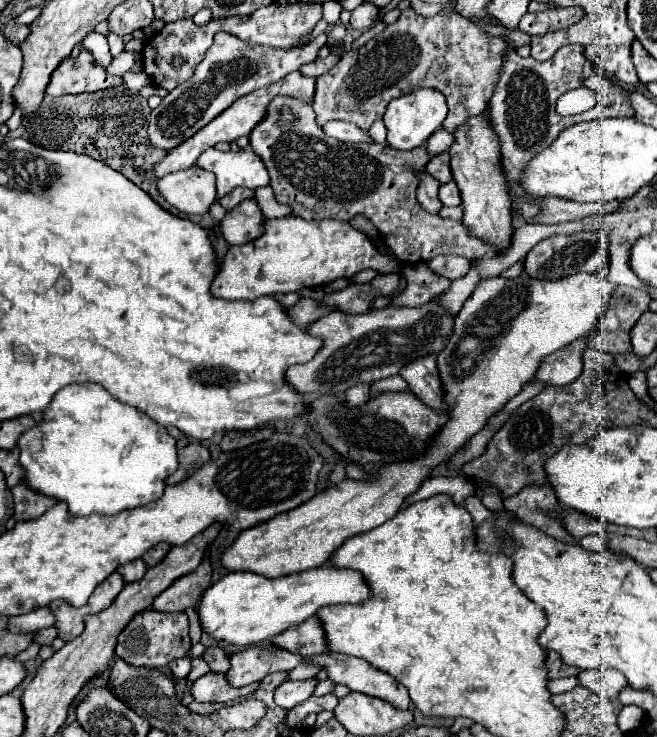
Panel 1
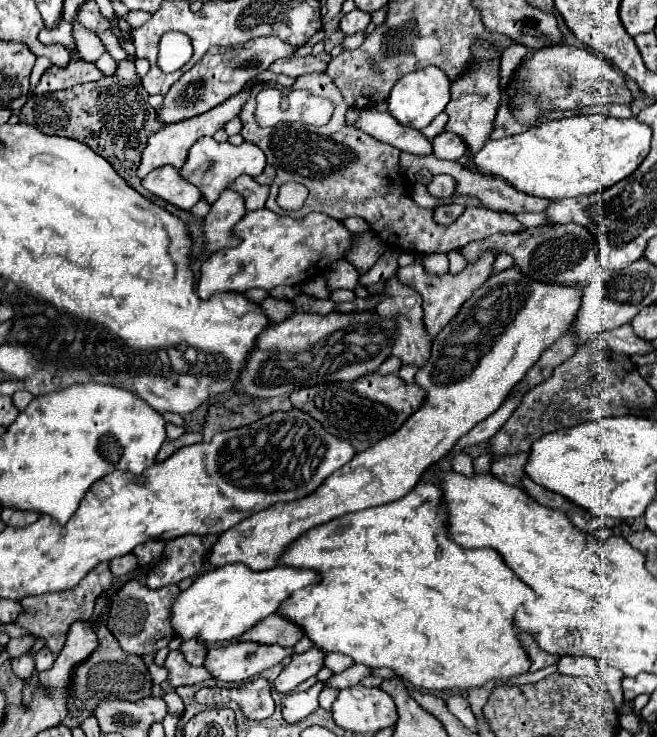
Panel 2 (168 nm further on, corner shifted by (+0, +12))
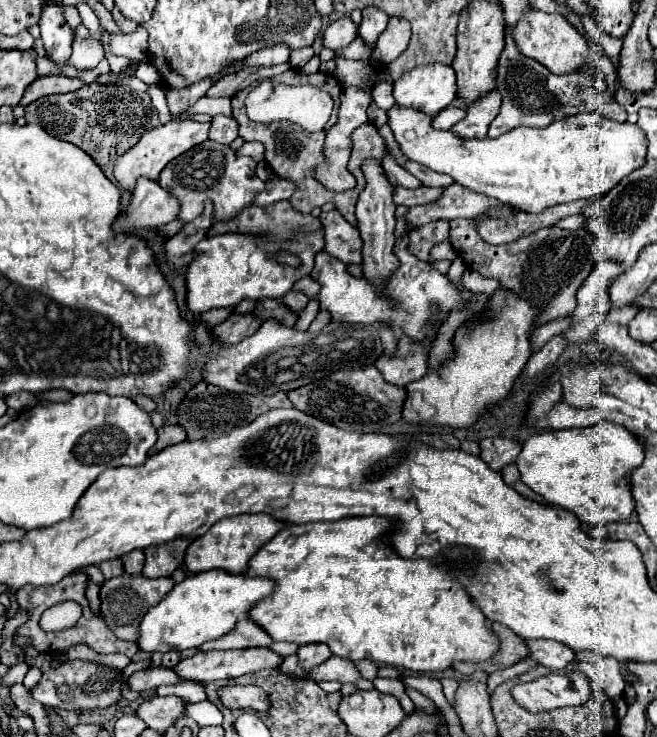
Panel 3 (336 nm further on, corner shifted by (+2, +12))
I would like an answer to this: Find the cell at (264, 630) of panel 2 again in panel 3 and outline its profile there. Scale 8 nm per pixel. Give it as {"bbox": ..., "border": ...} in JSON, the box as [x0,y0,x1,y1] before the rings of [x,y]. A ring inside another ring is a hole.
{"bbox":[199,618,273,650],"border":[[[249,618],[237,622],[237,628],[233,628],[233,632],[221,636],[221,640],[213,640],[213,642],[205,642],[201,644],[199,650],[241,650],[241,648],[251,648],[251,646],[267,646],[273,640],[267,636],[267,632],[263,632],[255,622],[251,622]]]}

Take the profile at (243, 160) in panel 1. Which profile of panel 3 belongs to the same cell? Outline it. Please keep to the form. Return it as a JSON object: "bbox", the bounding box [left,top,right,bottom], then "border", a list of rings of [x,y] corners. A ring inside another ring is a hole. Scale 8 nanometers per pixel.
{"bbox":[159,140,265,222],"border":[[[205,140],[191,150],[183,152],[181,156],[173,158],[163,172],[159,174],[159,184],[165,188],[171,196],[179,200],[179,214],[177,218],[181,222],[191,222],[203,212],[203,202],[211,200],[213,202],[213,216],[215,220],[233,220],[241,208],[247,208],[249,204],[255,202],[257,194],[263,192],[265,182],[257,178],[255,174],[255,162],[247,156],[237,156],[235,150],[231,150],[225,144]]]}

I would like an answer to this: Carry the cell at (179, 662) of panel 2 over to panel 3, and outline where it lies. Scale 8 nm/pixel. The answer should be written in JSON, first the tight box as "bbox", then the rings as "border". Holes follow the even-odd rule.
{"bbox":[127,668,183,692],"border":[[[171,668],[141,670],[141,672],[135,672],[135,674],[127,680],[129,690],[133,690],[133,692],[143,692],[143,690],[159,688],[161,684],[177,684],[177,682],[183,682],[183,680],[177,678]]]}

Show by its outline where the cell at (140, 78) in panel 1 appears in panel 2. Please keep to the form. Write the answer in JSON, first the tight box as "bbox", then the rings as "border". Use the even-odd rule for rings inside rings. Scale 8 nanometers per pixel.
{"bbox":[97,54,117,76],"border":[[[109,54],[101,56],[101,58],[97,60],[97,66],[103,70],[103,74],[105,74],[105,76],[113,76],[113,74],[117,72],[117,62],[115,62]]]}

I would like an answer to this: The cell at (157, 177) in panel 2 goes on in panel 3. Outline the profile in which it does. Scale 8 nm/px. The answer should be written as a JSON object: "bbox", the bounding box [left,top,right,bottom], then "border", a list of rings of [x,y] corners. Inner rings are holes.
{"bbox":[113,178,177,234],"border":[[[139,178],[129,206],[113,222],[113,232],[129,234],[135,228],[163,226],[177,218],[177,208],[177,200],[157,182]]]}

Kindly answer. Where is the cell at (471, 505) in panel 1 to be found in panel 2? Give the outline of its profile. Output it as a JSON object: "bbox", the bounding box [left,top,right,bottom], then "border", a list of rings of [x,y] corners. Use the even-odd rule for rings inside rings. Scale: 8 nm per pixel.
{"bbox":[453,454,473,476],"border":[[[459,454],[459,456],[455,456],[453,458],[453,470],[455,472],[459,472],[459,474],[467,474],[467,476],[473,476],[473,460],[471,460],[471,456],[467,456],[467,454]]]}

